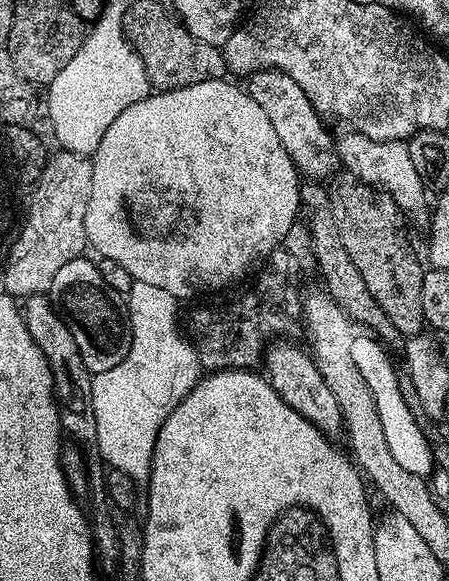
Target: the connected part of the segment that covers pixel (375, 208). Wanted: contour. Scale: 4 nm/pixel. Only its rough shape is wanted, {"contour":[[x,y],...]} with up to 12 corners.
{"contour":[[342,176],[330,215],[401,337],[423,333],[426,268],[390,194]]}

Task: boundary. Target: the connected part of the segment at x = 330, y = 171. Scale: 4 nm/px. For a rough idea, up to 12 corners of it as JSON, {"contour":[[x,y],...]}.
{"contour":[[276,68],[247,77],[278,142],[309,181],[337,175],[333,133]]}

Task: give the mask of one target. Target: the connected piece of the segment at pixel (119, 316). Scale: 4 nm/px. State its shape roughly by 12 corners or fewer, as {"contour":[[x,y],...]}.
{"contour":[[79,256],[50,296],[74,325],[88,372],[132,345],[126,296]]}

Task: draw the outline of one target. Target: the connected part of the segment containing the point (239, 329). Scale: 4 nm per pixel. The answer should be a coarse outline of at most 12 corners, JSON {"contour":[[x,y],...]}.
{"contour":[[294,226],[245,296],[187,317],[201,369],[255,369],[313,264]]}

